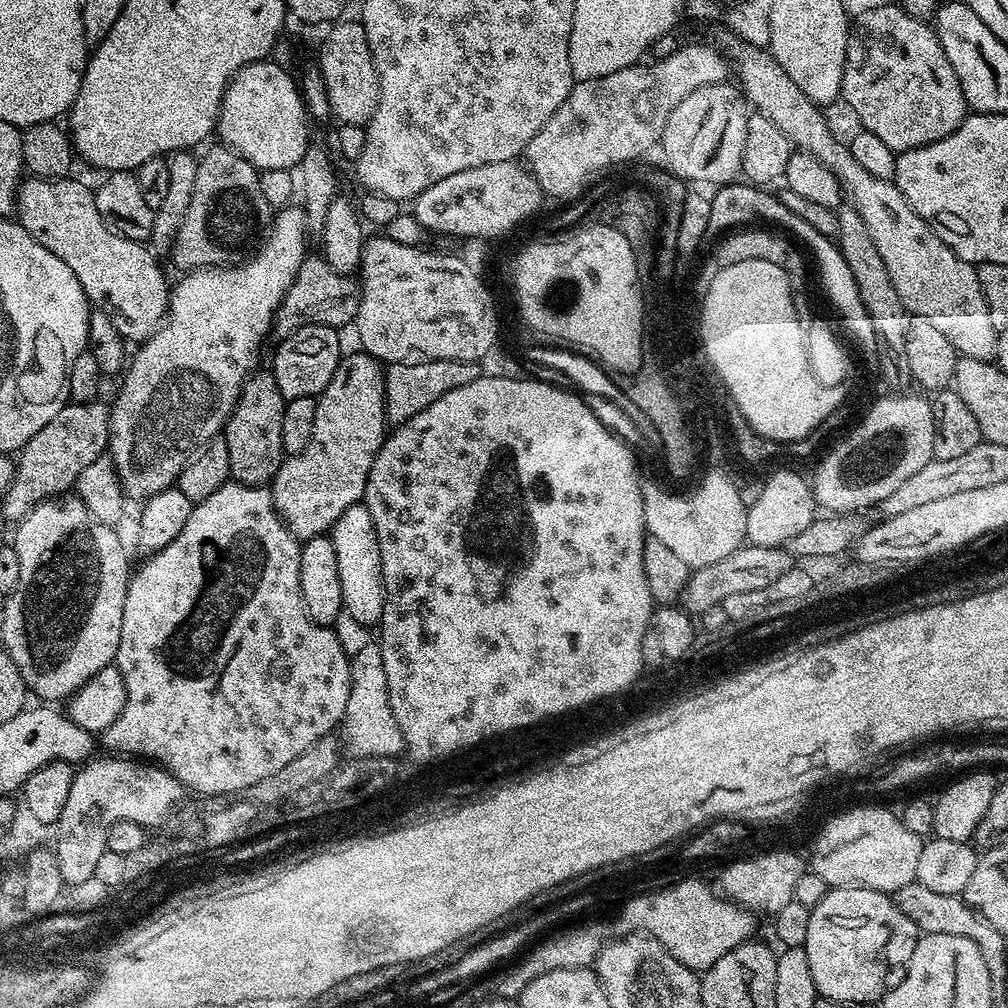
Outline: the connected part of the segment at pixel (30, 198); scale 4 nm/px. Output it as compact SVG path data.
M25 179L16 192L15 219L38 243L46 246L50 254L58 254L58 258L62 258L62 262L66 262L66 266L74 270L74 278L78 278L82 290L88 296L89 305L97 312L106 313L110 322L118 326L118 334L122 334L125 341L149 340L160 329L168 314L170 280L164 277L164 272L160 269L161 261L154 255L151 247L112 231L98 214L95 191L91 187L87 188L82 181L72 179Z

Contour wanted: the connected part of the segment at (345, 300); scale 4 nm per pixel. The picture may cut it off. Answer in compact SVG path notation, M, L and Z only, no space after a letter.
M309 255L298 270L290 290L276 307L274 332L277 337L289 336L311 324L321 324L327 328L343 329L343 324L351 325L359 308L360 285L352 276L342 276L324 261L323 255Z

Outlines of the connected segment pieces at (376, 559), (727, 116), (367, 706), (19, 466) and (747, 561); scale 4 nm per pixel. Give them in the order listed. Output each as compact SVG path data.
M362 502L350 506L342 518L334 522L330 535L334 555L338 558L338 582L342 582L344 611L357 622L367 626L379 625L384 609L384 579L378 534L374 530L374 518L370 518L370 510Z
M731 83L711 84L694 90L694 94L686 94L678 106L670 114L670 118L664 127L662 137L662 149L664 148L664 160L668 171L685 181L697 180L700 184L712 184L711 186L723 186L737 179L742 162L742 146L746 146L746 122L750 115L749 105L746 103L739 87Z
M371 642L351 657L351 692L346 714L340 723L340 740L345 751L357 759L393 759L404 752L404 736L389 708L386 668L379 643Z
M100 403L65 404L46 426L42 426L42 430L38 430L38 434L34 434L34 438L30 438L30 442L24 444L14 464L12 484L2 497L6 519L19 522L43 500L67 493L75 485L78 474L82 474L90 462L105 455L110 435L110 408L107 403Z
M749 543L741 546L734 554L727 555L710 566L695 569L684 589L682 597L685 609L692 614L699 614L714 605L723 604L733 594L749 593L750 590L767 589L780 575L786 574L796 566L796 558L790 552L778 547L758 546Z

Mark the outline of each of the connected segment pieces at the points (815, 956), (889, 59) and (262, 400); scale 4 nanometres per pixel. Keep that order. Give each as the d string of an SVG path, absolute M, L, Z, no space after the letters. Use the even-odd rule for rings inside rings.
M853 886L851 888L833 888L827 894L826 898L822 898L822 902L818 902L818 906L811 908L809 914L809 930L806 933L806 940L803 945L806 958L810 958L810 975L814 978L814 986L816 987L817 997L825 1000L833 1000L834 1002L842 1002L845 1006L852 1006L852 1004L872 1004L875 1005L877 1001L883 997L886 991L886 983L884 984L884 950L888 943L892 940L892 934L896 927L902 921L902 913L897 906L895 899L889 893L879 892L873 888L862 888Z
M880 4L877 8L868 8L857 20L855 17L848 34L848 49L846 50L846 62L844 63L840 94L843 103L848 103L849 110L860 119L859 127L870 134L878 134L878 138L882 138L882 142L886 142L886 146L890 146L890 150L897 154L906 150L921 148L946 138L951 132L958 130L958 126L970 112L968 103L964 101L962 86L958 82L958 74L954 74L954 66L950 66L950 58L946 58L946 50L942 50L942 42L938 42L935 27L931 23L906 14L903 7L896 5L895 8L892 4Z
M257 370L248 377L240 392L240 400L234 406L228 423L224 425L222 438L226 442L226 454L230 454L230 476L238 484L267 485L286 459L282 446L282 414L286 401L271 371Z

